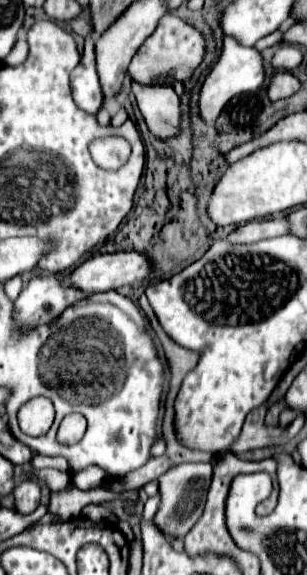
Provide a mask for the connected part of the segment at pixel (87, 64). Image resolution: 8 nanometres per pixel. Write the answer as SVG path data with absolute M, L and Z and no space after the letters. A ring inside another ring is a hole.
M88 35L84 39L84 53L80 63L70 75L70 87L72 97L78 103L78 107L90 115L96 115L100 107L104 105L104 95L96 71L96 55L94 55L94 39Z

